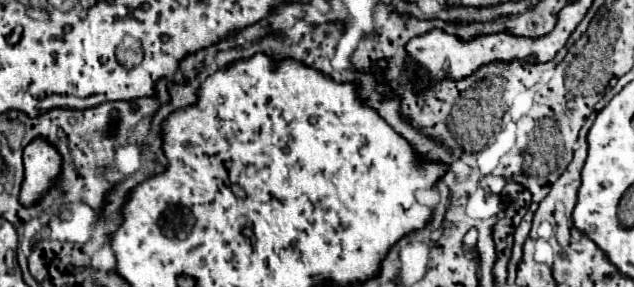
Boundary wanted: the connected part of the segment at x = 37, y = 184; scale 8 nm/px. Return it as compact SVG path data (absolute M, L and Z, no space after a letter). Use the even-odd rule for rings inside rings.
M34 140L24 148L23 163L26 174L20 190L20 202L24 206L32 206L58 178L62 160L52 144L46 140Z

